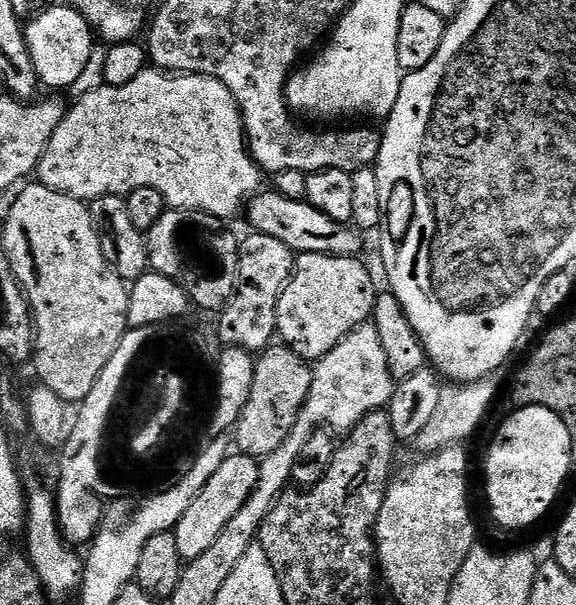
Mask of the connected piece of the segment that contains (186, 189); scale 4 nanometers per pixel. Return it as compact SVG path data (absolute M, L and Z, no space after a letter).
M149 67L142 71L142 75L138 75L138 79L134 79L122 87L104 84L101 89L90 91L90 95L79 98L73 104L76 106L73 109L69 108L65 112L62 123L58 123L58 131L54 131L54 135L40 160L39 184L50 187L59 193L70 195L74 199L85 203L91 203L100 197L127 195L142 187L154 187L154 191L162 191L166 203L173 210L194 209L196 212L205 214L208 217L219 217L221 219L236 217L239 213L241 216L242 210L247 206L249 200L261 192L260 177L262 178L262 170L252 160L252 155L249 152L244 135L244 120L240 114L236 96L233 95L231 88L225 82L223 85L218 78L219 76L206 73L165 73L155 67Z

